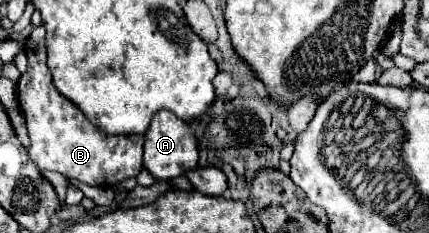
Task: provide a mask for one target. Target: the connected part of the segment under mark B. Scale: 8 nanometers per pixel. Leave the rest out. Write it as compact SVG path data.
M36 27L26 39L28 71L18 79L18 103L32 143L28 149L30 159L38 169L58 171L64 177L74 177L94 187L114 187L128 177L136 177L142 169L142 135L106 135L74 103L58 95L46 67L44 33L44 27Z

